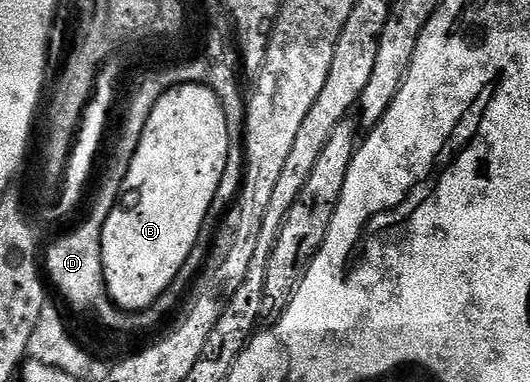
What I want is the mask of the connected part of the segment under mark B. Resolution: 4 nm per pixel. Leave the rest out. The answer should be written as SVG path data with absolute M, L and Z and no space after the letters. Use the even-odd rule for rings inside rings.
M207 84L174 85L154 103L154 111L150 111L150 119L146 119L146 127L140 133L138 151L130 159L124 189L102 227L100 254L111 304L125 311L141 311L174 283L198 243L202 221L226 171L229 147L228 124L220 96Z

